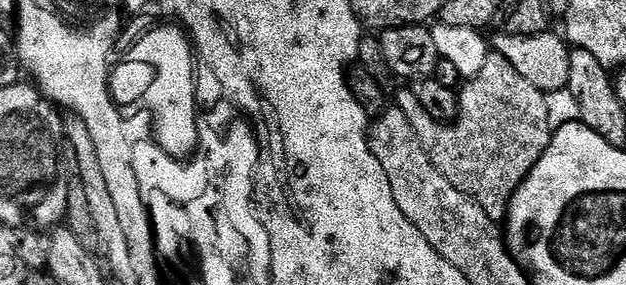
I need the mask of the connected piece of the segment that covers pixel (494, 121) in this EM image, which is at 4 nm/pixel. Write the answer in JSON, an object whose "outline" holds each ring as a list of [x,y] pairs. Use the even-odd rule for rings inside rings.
{"outline":[[[490,53],[487,64],[483,64],[483,72],[475,79],[475,84],[470,90],[462,89],[459,97],[461,107],[457,113],[457,118],[451,122],[436,122],[431,116],[431,112],[423,109],[423,104],[419,104],[419,99],[415,97],[415,92],[411,88],[405,88],[397,94],[396,109],[402,110],[431,164],[459,188],[467,197],[473,198],[491,220],[500,223],[508,215],[509,205],[515,196],[515,192],[523,184],[525,177],[539,164],[543,152],[547,152],[551,129],[548,124],[548,110],[546,95],[535,84],[530,84],[524,76],[519,76],[515,68],[503,56],[497,53]]]}

